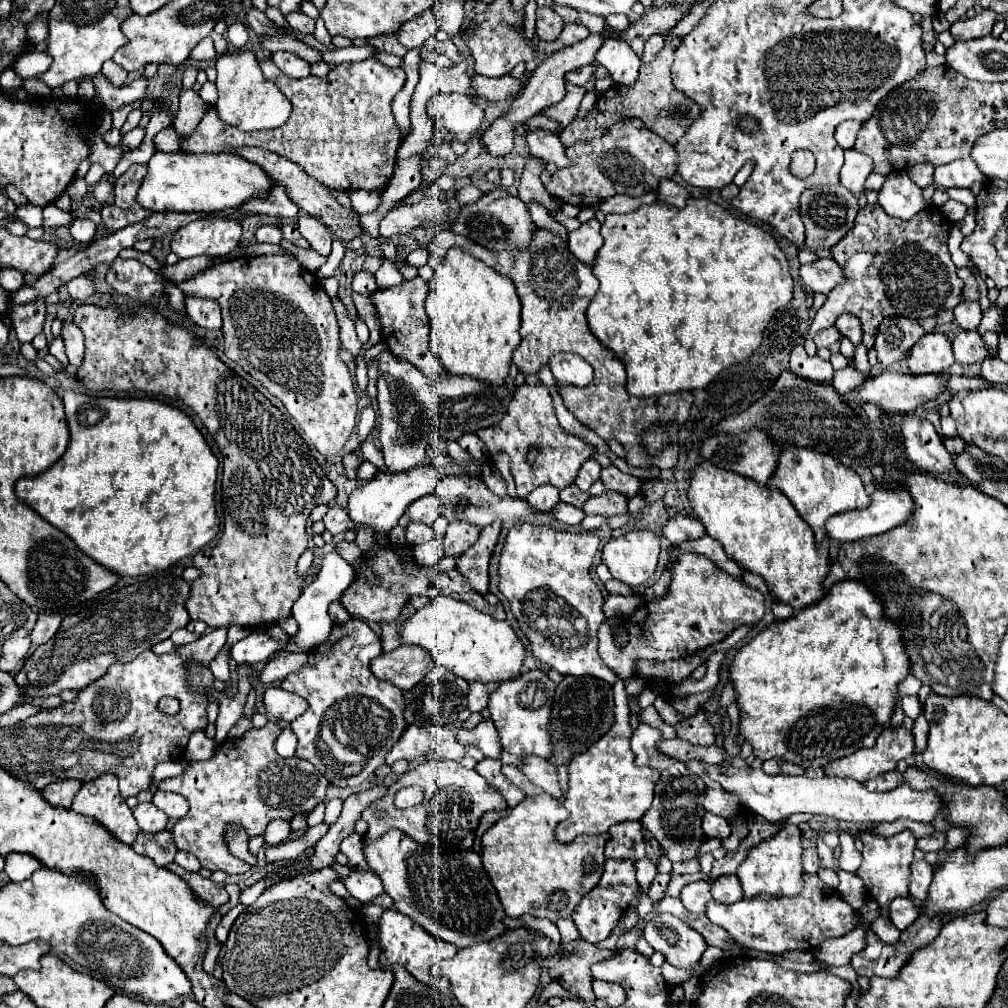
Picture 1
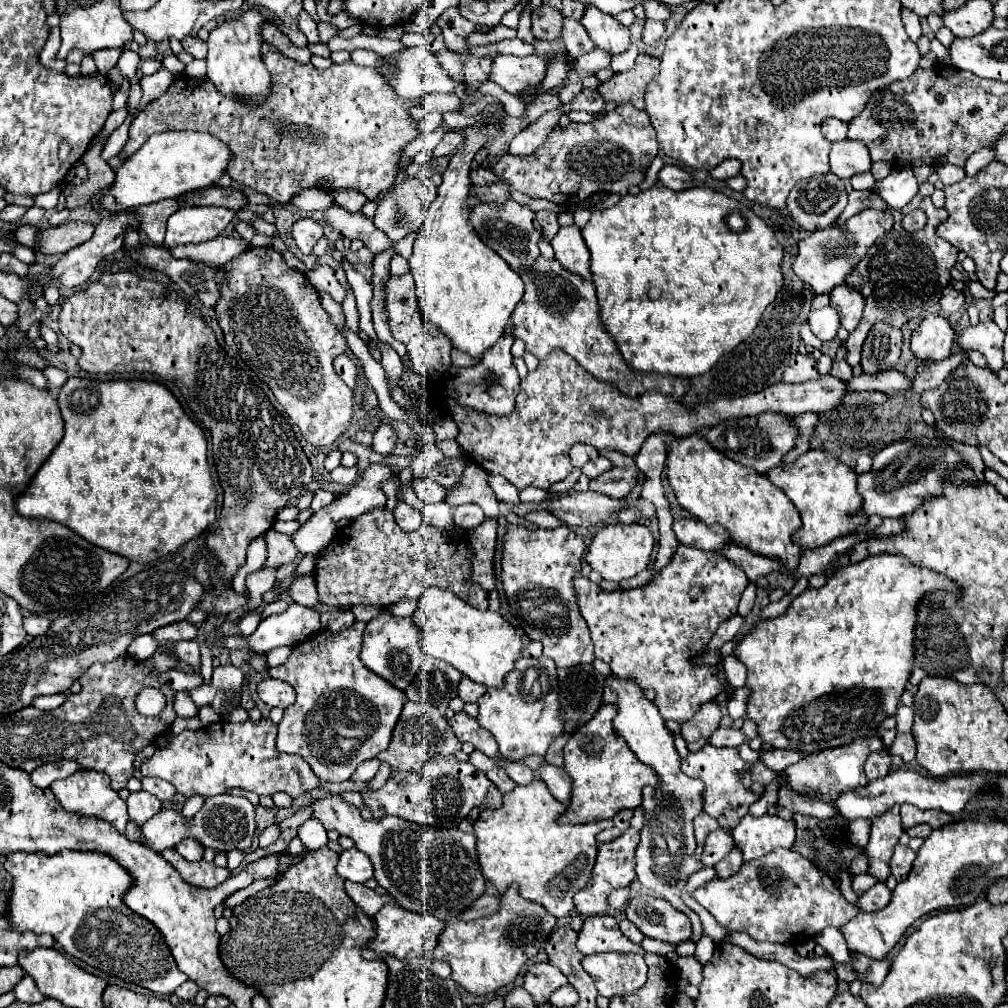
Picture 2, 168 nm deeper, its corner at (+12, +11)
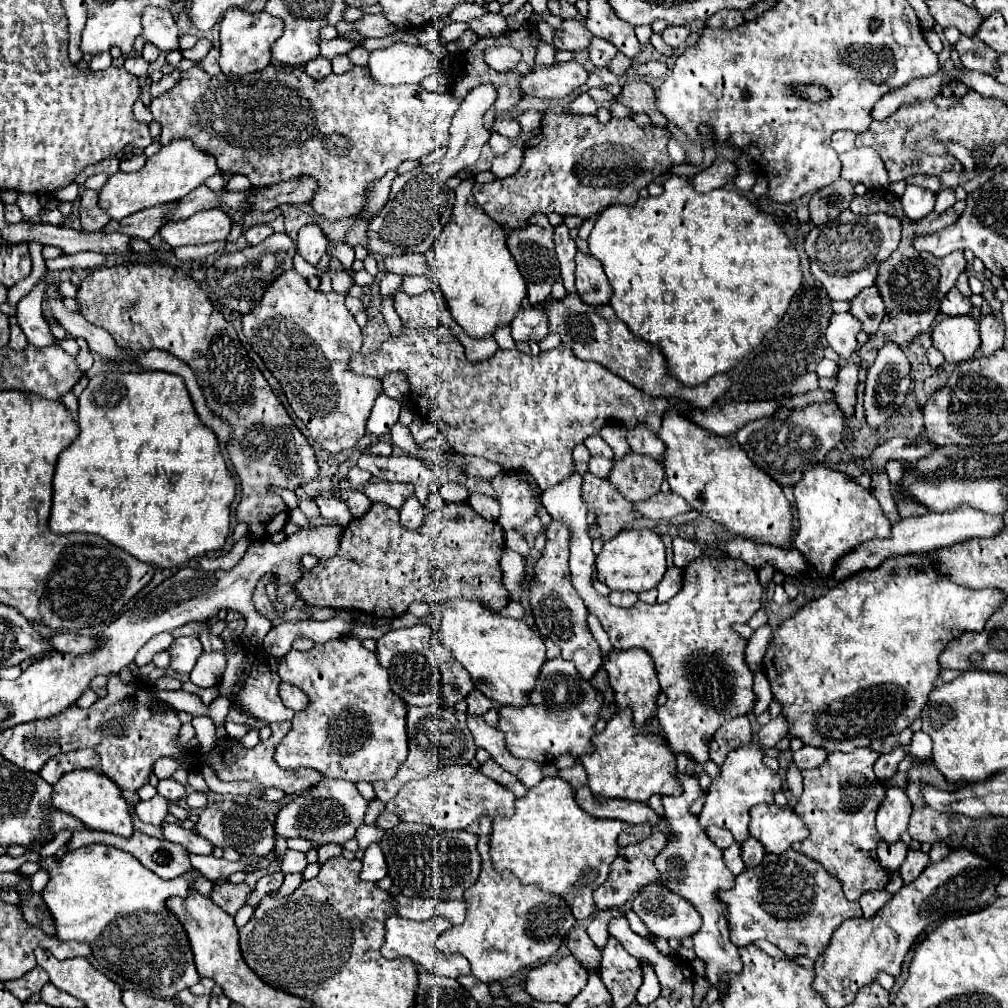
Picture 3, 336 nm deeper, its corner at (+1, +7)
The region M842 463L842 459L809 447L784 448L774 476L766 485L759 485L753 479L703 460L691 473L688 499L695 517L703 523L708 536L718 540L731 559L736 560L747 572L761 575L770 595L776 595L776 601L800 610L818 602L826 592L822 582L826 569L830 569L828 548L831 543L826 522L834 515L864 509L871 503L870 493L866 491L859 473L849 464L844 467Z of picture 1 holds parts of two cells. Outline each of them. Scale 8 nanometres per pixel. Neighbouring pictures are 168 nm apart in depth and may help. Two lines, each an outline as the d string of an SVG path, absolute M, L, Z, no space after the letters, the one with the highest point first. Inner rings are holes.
M809 447L784 448L776 472L767 483L790 499L800 517L810 525L817 544L828 537L825 526L828 519L845 511L864 509L871 503L870 493L866 491L859 473L849 464L844 467L842 463L842 459L833 458Z
M703 460L691 473L687 494L695 517L703 523L708 536L718 540L728 556L736 560L744 570L761 575L770 595L776 595L776 601L787 603L794 610L800 610L824 597L826 591L823 590L822 582L826 569L830 569L828 548L831 541L827 537L817 544L810 525L800 517L790 499L785 497L782 491L768 484L759 485L753 479L726 471L710 461Z

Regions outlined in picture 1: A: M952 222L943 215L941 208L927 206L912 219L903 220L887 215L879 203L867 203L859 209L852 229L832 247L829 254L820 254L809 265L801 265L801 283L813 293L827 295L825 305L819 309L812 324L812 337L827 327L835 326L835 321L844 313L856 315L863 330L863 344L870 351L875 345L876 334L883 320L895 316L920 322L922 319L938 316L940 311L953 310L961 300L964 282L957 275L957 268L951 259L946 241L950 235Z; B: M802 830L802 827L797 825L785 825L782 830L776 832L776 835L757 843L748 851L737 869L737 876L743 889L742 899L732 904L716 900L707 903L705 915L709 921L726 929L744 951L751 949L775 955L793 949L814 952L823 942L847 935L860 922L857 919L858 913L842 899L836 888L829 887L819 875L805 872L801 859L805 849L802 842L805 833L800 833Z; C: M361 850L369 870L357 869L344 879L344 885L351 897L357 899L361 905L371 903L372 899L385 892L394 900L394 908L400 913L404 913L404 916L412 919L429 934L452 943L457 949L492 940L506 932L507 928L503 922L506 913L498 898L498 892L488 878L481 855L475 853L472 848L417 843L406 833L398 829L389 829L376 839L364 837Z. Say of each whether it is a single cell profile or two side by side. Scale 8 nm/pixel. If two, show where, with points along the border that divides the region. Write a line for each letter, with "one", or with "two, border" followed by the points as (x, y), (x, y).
A: two, border (828, 254), (842, 268), (844, 280), (827, 295)
B: two, border (804, 871), (802, 874), (802, 888), (796, 894), (774, 895), (761, 893), (743, 897)
C: two, border (369, 870), (373, 870), (376, 873), (381, 880), (384, 891)

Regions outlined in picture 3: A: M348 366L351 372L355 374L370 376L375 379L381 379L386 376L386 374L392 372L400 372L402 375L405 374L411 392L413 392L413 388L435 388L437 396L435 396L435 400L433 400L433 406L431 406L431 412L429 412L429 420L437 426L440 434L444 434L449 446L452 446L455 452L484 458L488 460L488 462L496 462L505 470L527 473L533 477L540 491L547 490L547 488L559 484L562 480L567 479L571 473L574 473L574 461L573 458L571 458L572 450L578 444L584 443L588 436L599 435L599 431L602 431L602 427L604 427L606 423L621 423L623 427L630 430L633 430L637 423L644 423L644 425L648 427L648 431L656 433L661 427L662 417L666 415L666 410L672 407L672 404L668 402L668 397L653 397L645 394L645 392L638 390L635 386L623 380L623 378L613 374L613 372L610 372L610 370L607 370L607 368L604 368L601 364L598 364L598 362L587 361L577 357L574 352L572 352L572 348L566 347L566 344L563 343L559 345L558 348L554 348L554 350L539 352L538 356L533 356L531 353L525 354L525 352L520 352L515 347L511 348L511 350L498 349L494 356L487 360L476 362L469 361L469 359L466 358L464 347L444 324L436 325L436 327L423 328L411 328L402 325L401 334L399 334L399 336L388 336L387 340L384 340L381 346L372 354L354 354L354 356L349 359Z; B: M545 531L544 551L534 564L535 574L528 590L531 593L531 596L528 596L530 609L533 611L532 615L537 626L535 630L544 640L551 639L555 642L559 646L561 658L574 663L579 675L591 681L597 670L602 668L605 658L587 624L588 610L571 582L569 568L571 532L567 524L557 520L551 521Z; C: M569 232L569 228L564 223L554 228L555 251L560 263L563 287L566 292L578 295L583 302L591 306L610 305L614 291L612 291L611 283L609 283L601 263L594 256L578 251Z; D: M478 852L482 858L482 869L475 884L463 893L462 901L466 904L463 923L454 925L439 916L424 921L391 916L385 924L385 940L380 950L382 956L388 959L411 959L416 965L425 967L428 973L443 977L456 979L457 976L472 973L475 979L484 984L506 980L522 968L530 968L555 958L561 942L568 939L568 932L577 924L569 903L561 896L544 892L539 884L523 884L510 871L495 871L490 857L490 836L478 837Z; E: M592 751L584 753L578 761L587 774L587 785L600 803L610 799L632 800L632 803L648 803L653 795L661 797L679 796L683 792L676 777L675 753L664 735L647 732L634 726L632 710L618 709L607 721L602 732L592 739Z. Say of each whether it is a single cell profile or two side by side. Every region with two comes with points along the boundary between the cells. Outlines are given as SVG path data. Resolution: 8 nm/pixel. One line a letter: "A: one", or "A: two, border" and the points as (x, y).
A: one
B: one
C: two, border (578, 251), (575, 256), (574, 269), (574, 283), (578, 294)
D: two, border (453, 925), (436, 938), (435, 945), (447, 954), (460, 954), (469, 964), (471, 972)
E: one

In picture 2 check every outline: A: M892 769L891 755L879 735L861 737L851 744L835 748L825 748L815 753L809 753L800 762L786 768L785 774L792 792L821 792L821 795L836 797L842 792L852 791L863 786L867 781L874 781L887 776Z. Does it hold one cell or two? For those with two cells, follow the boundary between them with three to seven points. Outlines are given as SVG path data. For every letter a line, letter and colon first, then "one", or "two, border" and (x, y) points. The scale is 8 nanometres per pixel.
A: two, border (886, 749), (874, 751), (864, 761), (863, 772), (867, 780)

